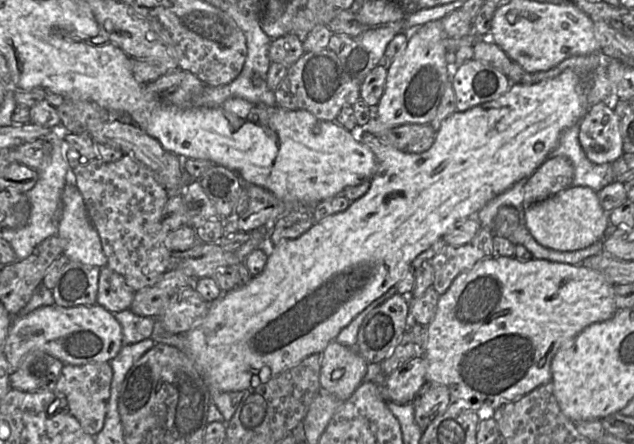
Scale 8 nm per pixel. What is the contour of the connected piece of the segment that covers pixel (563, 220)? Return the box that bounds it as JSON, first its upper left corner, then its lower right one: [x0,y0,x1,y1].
[525,186,608,251]

